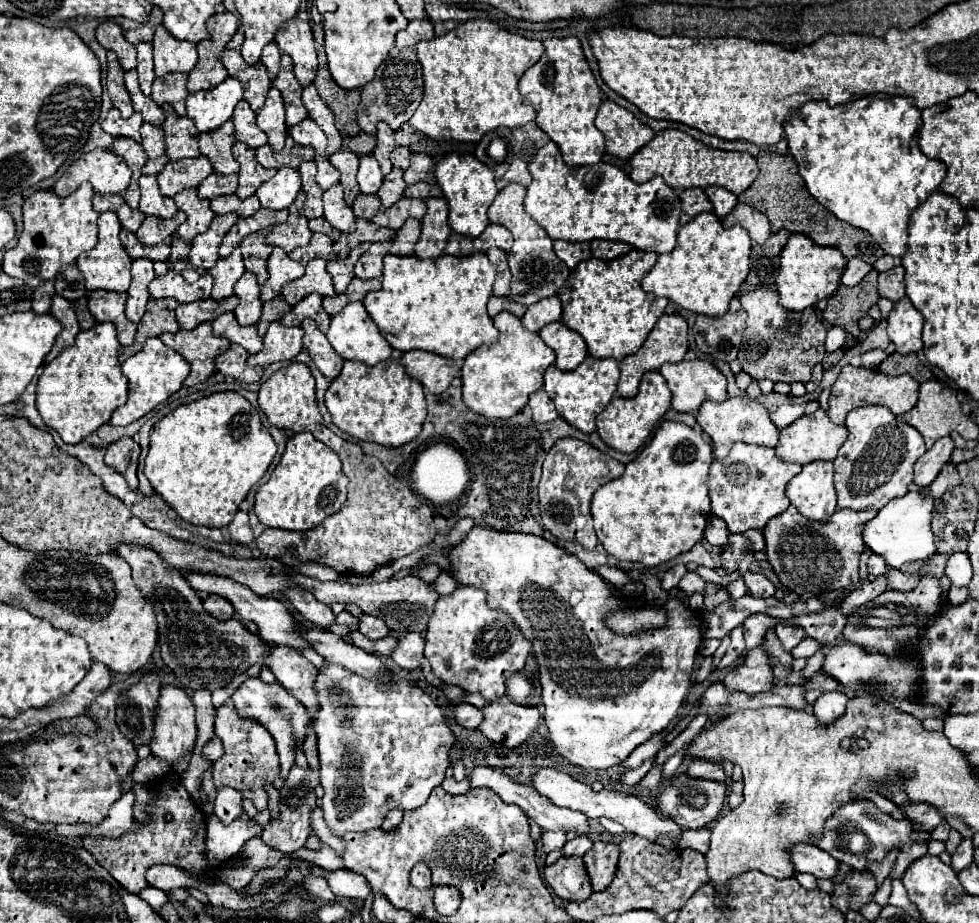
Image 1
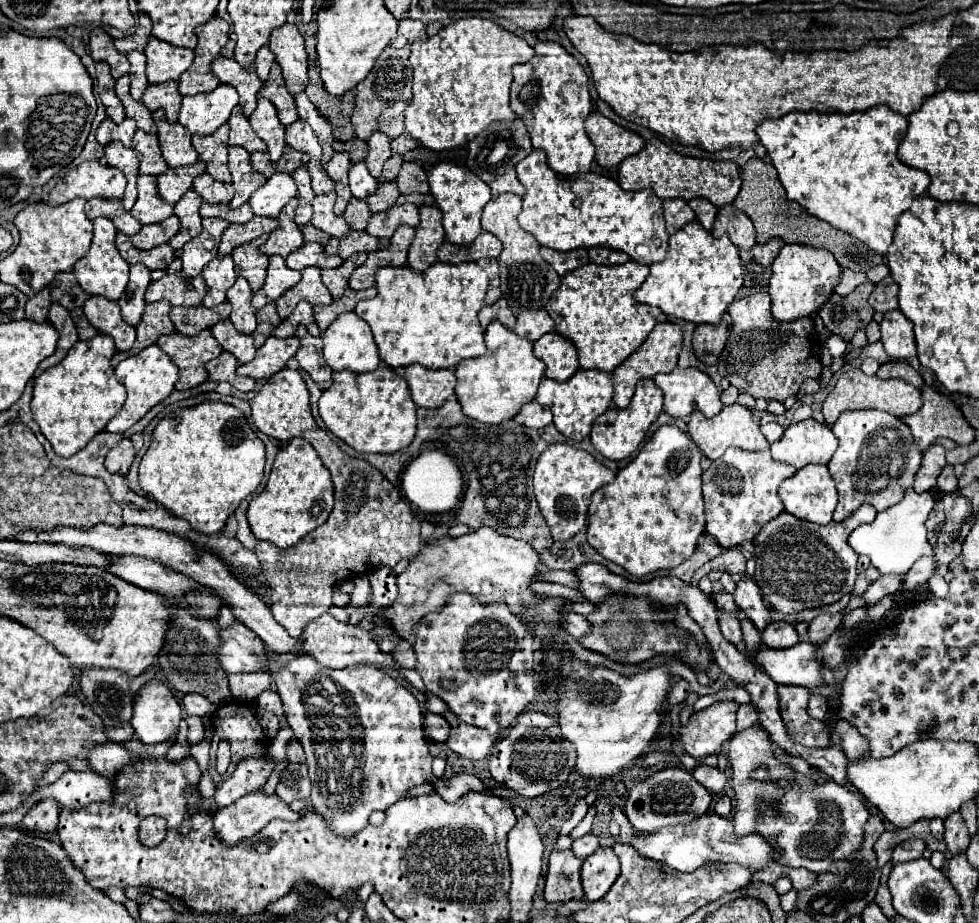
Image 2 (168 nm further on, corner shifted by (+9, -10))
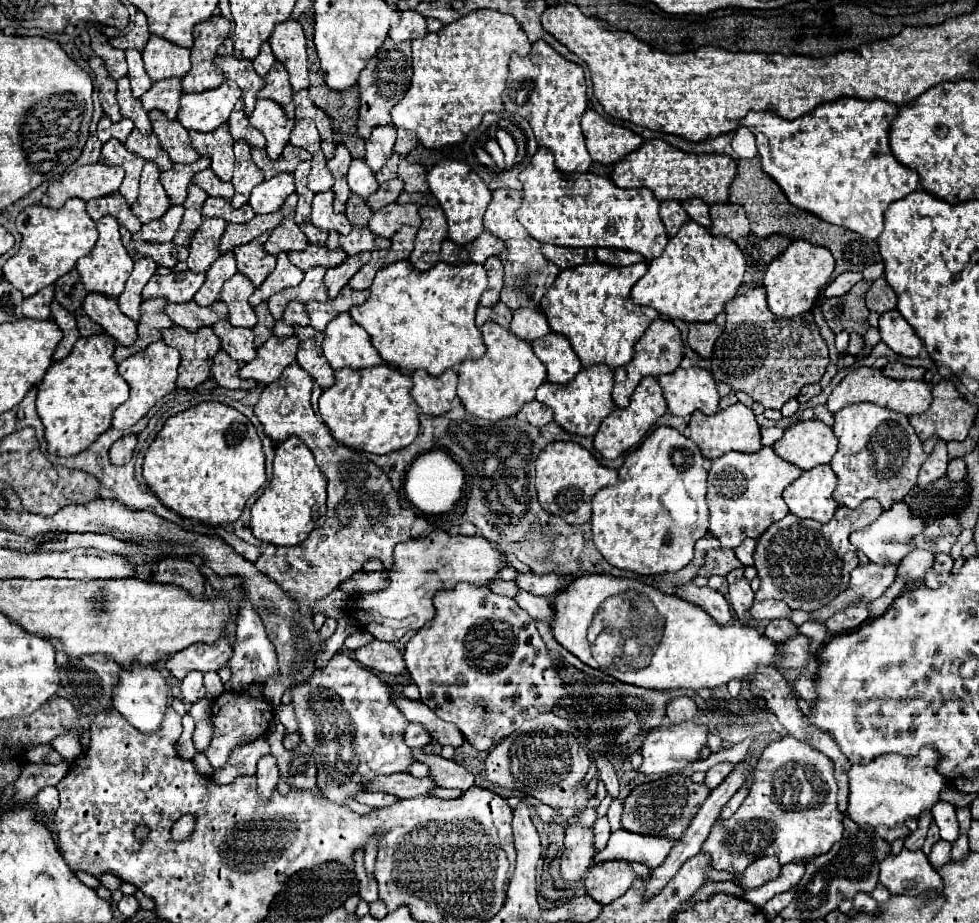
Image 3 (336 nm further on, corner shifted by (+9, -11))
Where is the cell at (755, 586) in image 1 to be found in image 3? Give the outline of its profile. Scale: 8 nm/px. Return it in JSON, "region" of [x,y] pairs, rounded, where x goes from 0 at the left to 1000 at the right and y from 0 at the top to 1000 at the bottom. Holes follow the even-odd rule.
{"region":[[[757,626],[749,633],[745,633],[745,652],[747,652],[747,657],[749,657],[755,672],[759,672],[759,674],[763,672],[769,648],[771,648],[771,644],[769,644],[763,626]]]}

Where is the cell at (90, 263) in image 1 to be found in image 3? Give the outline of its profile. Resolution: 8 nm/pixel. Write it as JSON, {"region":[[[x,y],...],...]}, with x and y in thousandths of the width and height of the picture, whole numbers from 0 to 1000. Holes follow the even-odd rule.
{"region":[[[107,234],[107,236],[99,238],[99,249],[101,249],[101,260],[95,267],[95,271],[79,284],[79,295],[81,295],[89,316],[103,316],[107,321],[120,323],[126,316],[132,297],[136,295],[136,282],[132,280],[128,267],[124,264],[122,243],[115,234]]]}

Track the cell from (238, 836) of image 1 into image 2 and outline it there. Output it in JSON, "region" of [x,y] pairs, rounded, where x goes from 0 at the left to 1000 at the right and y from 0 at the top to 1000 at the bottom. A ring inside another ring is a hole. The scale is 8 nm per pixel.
{"region":[[[269,857],[250,861],[234,874],[220,881],[220,902],[230,918],[242,915],[246,909],[263,905],[277,887],[307,889],[309,881],[297,879],[285,863],[271,861]]]}

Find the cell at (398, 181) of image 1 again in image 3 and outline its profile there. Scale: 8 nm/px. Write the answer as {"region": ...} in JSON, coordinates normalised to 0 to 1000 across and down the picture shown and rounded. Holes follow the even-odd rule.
{"region":[[[401,193],[401,195],[389,199],[387,206],[375,215],[375,221],[377,221],[377,225],[379,225],[381,230],[383,230],[383,228],[389,228],[391,223],[403,219],[410,208],[412,208],[412,195]]]}

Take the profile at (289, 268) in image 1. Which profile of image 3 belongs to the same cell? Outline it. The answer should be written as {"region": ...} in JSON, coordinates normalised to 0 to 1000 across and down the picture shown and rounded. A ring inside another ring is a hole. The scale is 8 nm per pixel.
{"region":[[[291,273],[283,275],[283,288],[281,293],[273,299],[273,303],[256,319],[254,323],[254,329],[256,332],[263,332],[265,327],[269,325],[275,325],[279,319],[291,314],[291,312],[297,312],[297,310],[303,310],[305,306],[309,303],[309,293],[305,293],[303,288],[299,288],[293,280]]]}

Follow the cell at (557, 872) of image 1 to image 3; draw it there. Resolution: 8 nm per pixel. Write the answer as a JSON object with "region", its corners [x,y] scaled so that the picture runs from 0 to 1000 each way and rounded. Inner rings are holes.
{"region":[[[585,891],[577,897],[577,923],[573,927],[573,949],[579,956],[591,956],[608,927],[606,897],[593,897]]]}

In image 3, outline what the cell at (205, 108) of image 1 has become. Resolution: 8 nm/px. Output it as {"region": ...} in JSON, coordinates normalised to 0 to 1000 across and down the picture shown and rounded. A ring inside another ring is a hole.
{"region":[[[230,87],[220,98],[187,102],[181,130],[191,141],[216,143],[232,132],[244,106],[246,106],[246,95],[238,87]]]}

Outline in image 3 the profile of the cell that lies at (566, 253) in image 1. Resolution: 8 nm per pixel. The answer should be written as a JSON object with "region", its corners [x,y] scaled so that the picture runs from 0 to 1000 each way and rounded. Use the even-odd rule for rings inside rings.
{"region":[[[553,264],[553,273],[559,282],[569,286],[573,293],[587,290],[591,286],[604,286],[610,282],[606,269],[573,269],[563,264]]]}

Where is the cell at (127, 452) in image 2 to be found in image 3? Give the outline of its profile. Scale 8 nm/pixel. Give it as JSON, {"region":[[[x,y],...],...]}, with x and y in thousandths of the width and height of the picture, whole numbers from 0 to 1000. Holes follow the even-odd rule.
{"region":[[[132,470],[132,472],[126,472],[124,477],[120,477],[113,488],[111,488],[111,494],[113,494],[113,501],[117,505],[126,505],[134,498],[136,494],[136,488],[140,483],[140,472],[138,470]]]}

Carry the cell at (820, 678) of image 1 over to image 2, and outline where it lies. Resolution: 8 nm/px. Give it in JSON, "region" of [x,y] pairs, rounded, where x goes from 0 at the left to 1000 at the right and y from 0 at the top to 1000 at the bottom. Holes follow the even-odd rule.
{"region":[[[796,742],[794,753],[798,759],[798,777],[806,798],[822,809],[847,809],[847,789],[841,782],[824,775],[826,746],[812,742]],[[832,783],[832,785],[830,785]]]}

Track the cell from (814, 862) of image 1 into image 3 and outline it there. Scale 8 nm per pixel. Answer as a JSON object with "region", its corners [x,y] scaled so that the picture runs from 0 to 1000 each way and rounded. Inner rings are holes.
{"region":[[[628,899],[620,912],[620,917],[606,927],[606,936],[622,934],[622,932],[638,932],[653,934],[663,938],[665,943],[675,938],[692,910],[673,908],[673,906],[657,906],[640,899]]]}

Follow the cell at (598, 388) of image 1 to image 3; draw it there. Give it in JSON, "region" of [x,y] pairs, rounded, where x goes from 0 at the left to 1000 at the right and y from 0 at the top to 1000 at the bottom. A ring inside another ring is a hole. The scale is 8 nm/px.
{"region":[[[608,394],[602,399],[596,399],[581,416],[563,416],[555,414],[549,420],[549,433],[565,444],[567,457],[581,470],[587,472],[608,472],[612,459],[616,453],[626,446],[628,438],[624,433],[624,420],[626,420],[626,401],[618,394]]]}

